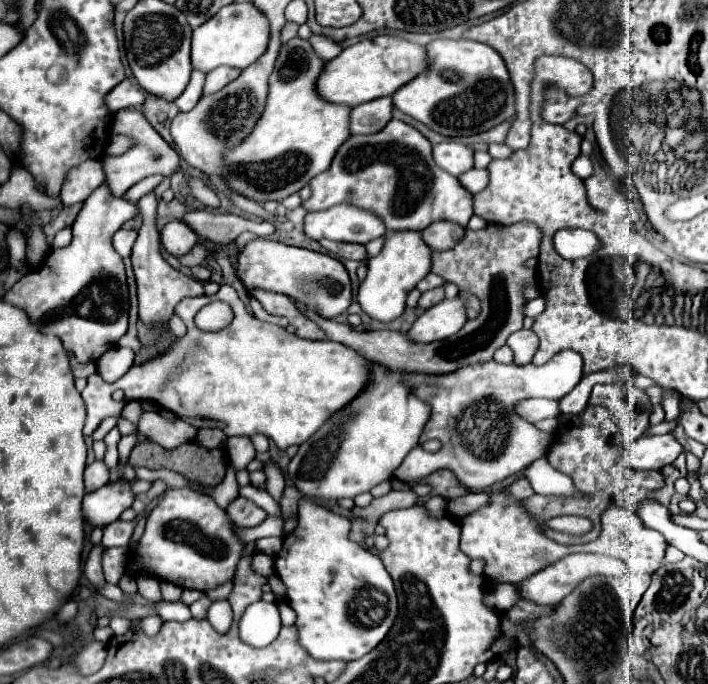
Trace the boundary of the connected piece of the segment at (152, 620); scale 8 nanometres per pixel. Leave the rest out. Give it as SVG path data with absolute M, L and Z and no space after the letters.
M153 615L153 617L145 617L139 621L139 627L145 635L157 635L157 631L161 629L163 625L163 619L159 615Z

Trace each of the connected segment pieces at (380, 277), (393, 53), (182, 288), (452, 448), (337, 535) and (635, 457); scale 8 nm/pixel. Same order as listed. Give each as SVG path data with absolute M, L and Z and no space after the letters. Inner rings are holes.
M399 231L389 233L385 247L379 255L367 261L367 277L359 285L357 301L361 309L375 321L395 321L405 311L405 299L415 289L415 285L429 273L431 269L431 249L423 243L421 235L415 231Z
M379 35L375 39L365 39L351 45L343 49L341 55L327 61L315 83L315 91L319 93L321 99L329 103L355 107L365 101L373 101L377 97L393 95L403 83L423 73L425 67L427 67L425 47L409 43L401 37Z
M153 191L143 195L137 201L139 213L143 217L143 225L139 229L139 237L135 241L131 261L133 261L133 271L137 279L137 297L139 297L139 319L147 327L165 327L167 319L171 319L175 305L185 299L185 297L199 297L203 295L203 283L197 279L191 279L183 275L181 271L173 269L161 255L159 249L159 229L155 227L155 217L157 217L157 197Z
M561 351L557 353L549 363L545 365L503 365L497 361L487 363L473 363L467 367L461 367L459 371L451 371L447 375L423 375L423 373L405 373L403 385L411 387L413 395L417 395L421 401L425 401L431 407L431 417L421 433L419 445L409 451L409 455L403 459L401 467L395 469L395 479L403 483L415 483L425 477L429 477L437 469L449 469L457 475L457 479L469 487L469 489L483 489L497 481L503 481L509 475L519 473L527 465L531 465L535 459L545 457L547 449L551 445L551 435L537 429L533 423L527 423L521 415L515 413L515 405L523 399L533 397L547 397L547 399L563 399L583 377L583 359L575 351ZM437 439L441 443L441 449L437 453L427 453L421 449L421 443Z
M311 499L299 501L299 523L291 535L285 537L281 551L275 555L275 573L287 587L287 603L297 613L295 627L299 631L299 645L319 661L355 661L375 649L397 617L397 595L389 573L381 559L347 535L351 521L327 511Z
M673 435L643 437L627 447L627 451L619 457L619 465L651 471L673 463L681 453L683 453L683 447L675 441Z

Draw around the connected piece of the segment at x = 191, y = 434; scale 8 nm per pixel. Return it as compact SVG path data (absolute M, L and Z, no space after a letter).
M149 411L141 413L137 427L139 435L151 437L155 443L163 445L165 449L173 449L179 447L179 443L193 441L197 435L197 429L188 422L178 419L177 423L169 423L161 419L159 413L149 413Z

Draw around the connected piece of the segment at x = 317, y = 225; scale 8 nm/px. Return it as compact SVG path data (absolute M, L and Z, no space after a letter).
M339 205L331 211L307 213L305 215L305 235L319 241L343 241L343 243L369 243L385 233L383 221L371 211L361 211L357 207Z

